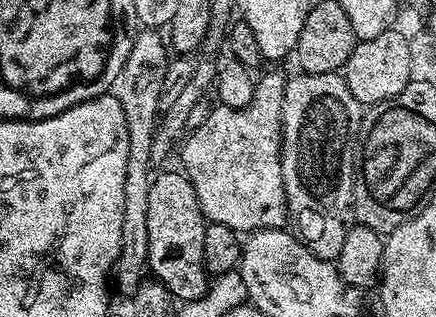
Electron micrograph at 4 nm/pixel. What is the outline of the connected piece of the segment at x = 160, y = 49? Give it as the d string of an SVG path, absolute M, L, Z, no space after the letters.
M142 29L133 39L132 52L128 62L121 70L118 82L112 85L112 93L122 104L123 116L126 117L128 134L128 158L126 179L123 186L123 223L120 254L116 258L111 275L116 291L131 298L144 281L148 267L147 252L147 205L148 193L152 182L149 170L153 168L150 160L151 140L154 138L159 121L159 102L162 86L171 61L166 39L156 29Z

